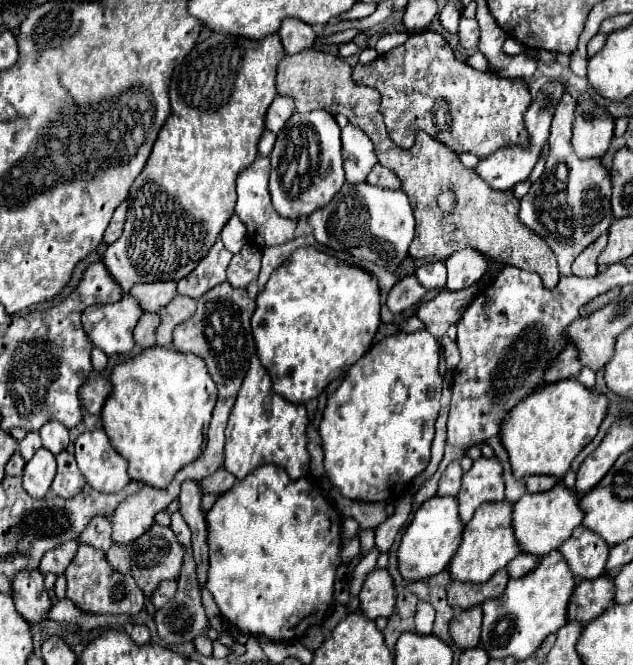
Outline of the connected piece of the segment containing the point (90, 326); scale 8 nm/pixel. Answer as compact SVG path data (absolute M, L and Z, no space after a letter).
M124 295L110 305L94 305L84 311L82 325L94 347L102 349L108 357L130 355L134 349L132 331L142 315L136 299Z

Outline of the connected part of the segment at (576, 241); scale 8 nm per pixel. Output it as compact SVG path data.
M566 93L558 103L552 119L546 169L520 201L520 221L528 225L534 233L538 233L556 253L560 275L570 275L572 261L602 233L606 233L610 223L614 221L610 209L610 173L598 159L578 159L572 149L570 137L574 125L574 111L576 99Z

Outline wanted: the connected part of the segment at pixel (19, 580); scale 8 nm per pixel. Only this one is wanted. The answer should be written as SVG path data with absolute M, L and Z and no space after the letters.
M20 571L12 579L12 597L16 603L16 611L32 625L48 621L48 611L52 607L48 591L44 587L44 575L40 571Z

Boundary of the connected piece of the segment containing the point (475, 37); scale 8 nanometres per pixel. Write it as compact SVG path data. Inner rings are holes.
M464 19L460 21L460 29L458 29L458 37L460 37L460 45L464 49L476 49L478 41L480 41L480 27L476 19Z

